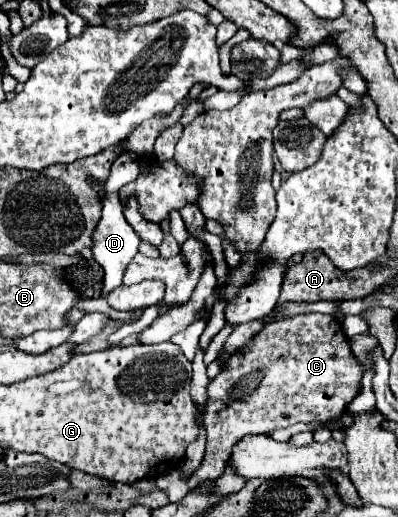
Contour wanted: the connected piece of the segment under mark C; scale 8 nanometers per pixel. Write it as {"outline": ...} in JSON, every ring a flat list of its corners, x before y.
{"outline":[[302,314,264,326,248,344,232,354,232,358,226,362,226,368,220,370,220,374,208,386,208,406,204,414,204,426,208,432,206,456,202,466,188,480,188,490,194,492,202,484,218,480,228,464,234,442,238,442,242,436,264,434,268,430,288,428,298,422,328,424,340,418,346,412,346,406,358,394,360,378,362,368,348,346,340,318,328,314]]}

